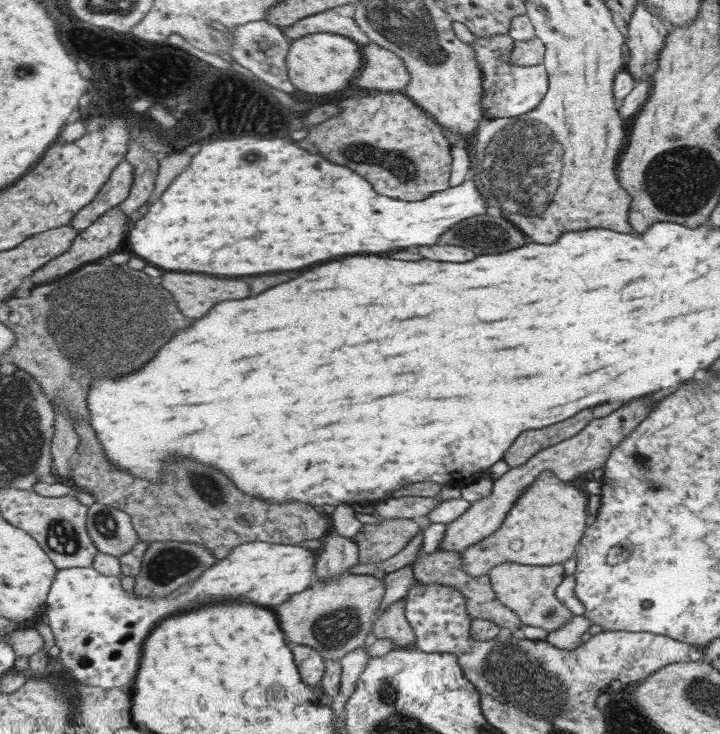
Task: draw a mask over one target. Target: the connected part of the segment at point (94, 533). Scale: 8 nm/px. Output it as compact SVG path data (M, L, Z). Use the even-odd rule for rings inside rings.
M99 502L89 507L87 528L99 552L116 557L131 552L140 540L132 515Z

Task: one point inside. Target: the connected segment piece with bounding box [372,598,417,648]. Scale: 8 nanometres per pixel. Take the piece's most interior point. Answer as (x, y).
(393, 624)

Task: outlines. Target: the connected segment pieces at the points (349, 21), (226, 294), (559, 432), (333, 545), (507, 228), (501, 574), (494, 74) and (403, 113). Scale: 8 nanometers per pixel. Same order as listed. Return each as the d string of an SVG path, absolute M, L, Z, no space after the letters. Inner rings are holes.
M333 9L302 18L291 26L283 27L282 30L293 40L308 34L333 33L345 35L362 46L373 42L369 34L355 22L354 17L343 16Z
M167 272L163 276L163 286L173 290L181 312L189 318L203 318L209 310L223 300L243 300L251 296L251 288L243 280L227 280L213 276L183 276ZM193 280L207 280L197 284L183 284Z
M583 410L581 414L561 424L551 425L545 430L535 430L535 432L527 430L525 434L521 434L521 438L517 438L512 448L505 454L505 463L509 468L523 466L541 450L577 436L592 418L591 410Z
M336 531L323 538L324 548L318 554L317 578L337 579L349 574L349 569L359 564L360 548L353 538L345 538Z
M483 214L473 216L467 222L459 222L441 244L457 244L469 250L477 250L479 256L483 254L503 254L527 244L524 231L504 216L495 217Z
M505 563L495 567L489 575L497 599L513 612L517 612L525 625L537 626L550 633L561 629L561 626L567 625L567 621L577 617L555 596L557 586L566 576L564 563L553 566Z
M515 16L511 20L509 34L499 36L477 36L473 48L477 51L481 73L483 73L484 97L482 100L484 119L505 119L520 117L531 113L544 100L550 87L548 68L541 64L535 66L516 66L513 63L513 51L517 41L531 40L535 30L530 19L524 16Z
M382 92L377 96L353 96L341 100L339 114L324 122L317 122L315 132L311 130L311 142L321 148L321 154L325 154L329 160L349 166L351 170L357 170L357 174L363 178L369 178L373 186L377 186L377 192L391 198L405 199L406 201L420 201L429 198L433 193L451 188L451 168L453 168L453 156L451 150L453 144L444 135L441 125L413 99L403 92Z

